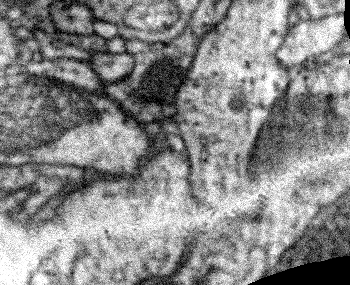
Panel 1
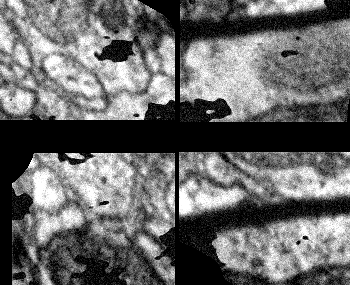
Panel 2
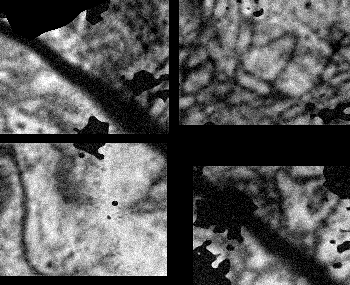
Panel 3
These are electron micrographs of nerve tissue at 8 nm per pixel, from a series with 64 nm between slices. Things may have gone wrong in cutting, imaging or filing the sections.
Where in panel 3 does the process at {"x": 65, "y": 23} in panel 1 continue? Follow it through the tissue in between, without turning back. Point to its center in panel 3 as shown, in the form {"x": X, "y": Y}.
{"x": 201, "y": 77}

